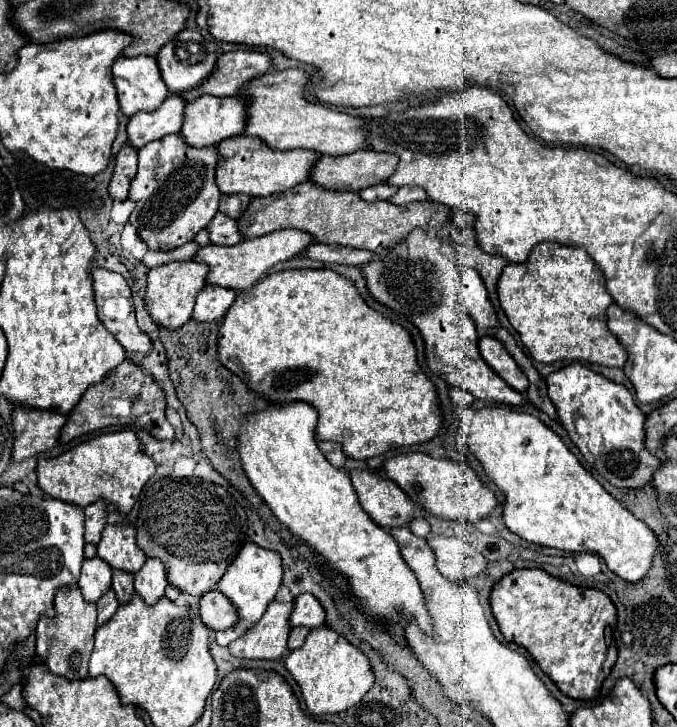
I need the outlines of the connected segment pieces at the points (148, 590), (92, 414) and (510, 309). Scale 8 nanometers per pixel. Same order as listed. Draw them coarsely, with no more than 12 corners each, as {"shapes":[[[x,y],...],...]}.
{"shapes":[[[148,558],[134,574],[134,588],[146,604],[158,602],[166,568]],[[132,360],[90,386],[62,442],[108,426],[176,440],[164,392]],[[538,244],[498,280],[536,362],[624,368],[586,250]]]}

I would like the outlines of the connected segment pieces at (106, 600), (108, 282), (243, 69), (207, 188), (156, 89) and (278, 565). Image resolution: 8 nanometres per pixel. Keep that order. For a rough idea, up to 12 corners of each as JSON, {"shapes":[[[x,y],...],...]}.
{"shapes":[[[110,588],[96,602],[98,624],[110,620],[118,608],[118,598]],[[92,268],[100,322],[126,352],[150,354],[120,274]],[[254,50],[226,52],[200,94],[234,96],[254,76],[270,70],[272,58]],[[168,134],[138,150],[130,224],[150,250],[218,212],[218,146]],[[120,56],[120,110],[152,112],[168,96],[156,58]],[[246,542],[218,582],[240,622],[228,646],[260,620],[282,584],[282,558]]]}

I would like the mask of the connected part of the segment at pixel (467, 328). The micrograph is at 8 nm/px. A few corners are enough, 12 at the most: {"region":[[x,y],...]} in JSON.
{"region":[[416,228],[362,272],[426,362],[488,404],[524,404],[478,352],[456,250]]}

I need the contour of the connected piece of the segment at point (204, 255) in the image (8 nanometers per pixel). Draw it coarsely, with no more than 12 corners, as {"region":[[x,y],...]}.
{"region":[[280,230],[194,260],[208,284],[246,290],[274,264],[302,256],[314,236]]}

